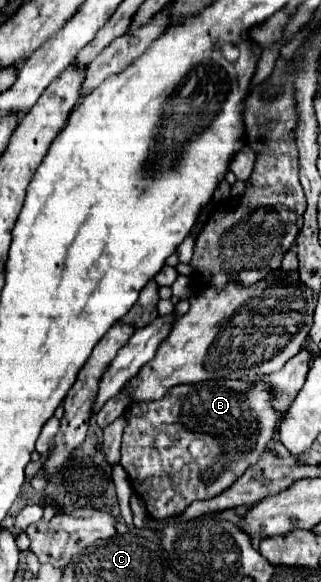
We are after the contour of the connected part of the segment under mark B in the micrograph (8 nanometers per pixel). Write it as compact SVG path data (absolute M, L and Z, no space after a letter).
M217 380L217 382L197 382L197 384L179 384L175 388L171 388L161 402L159 400L149 400L149 402L133 402L127 410L127 426L123 432L123 446L121 446L121 466L125 468L129 482L133 486L133 492L145 502L147 514L151 516L151 520L167 520L171 516L181 516L183 508L187 508L191 502L195 500L211 500L215 498L219 492L227 490L251 464L257 462L257 458L261 456L261 452L265 450L267 442L273 438L275 434L275 426L279 422L277 412L271 408L269 402L271 394L267 390L267 386L263 382L255 382L255 384L247 384L243 380Z

